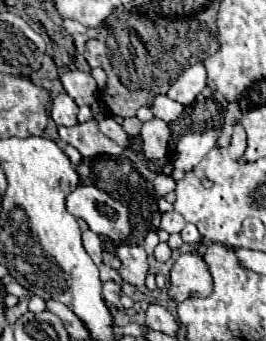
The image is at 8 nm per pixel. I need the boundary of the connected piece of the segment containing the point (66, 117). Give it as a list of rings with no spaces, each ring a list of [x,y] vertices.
[[[60,93],[60,95],[54,97],[52,109],[50,109],[50,117],[54,119],[56,125],[72,127],[72,125],[78,123],[76,115],[78,115],[78,105],[74,103],[72,97],[68,97],[66,93]]]

